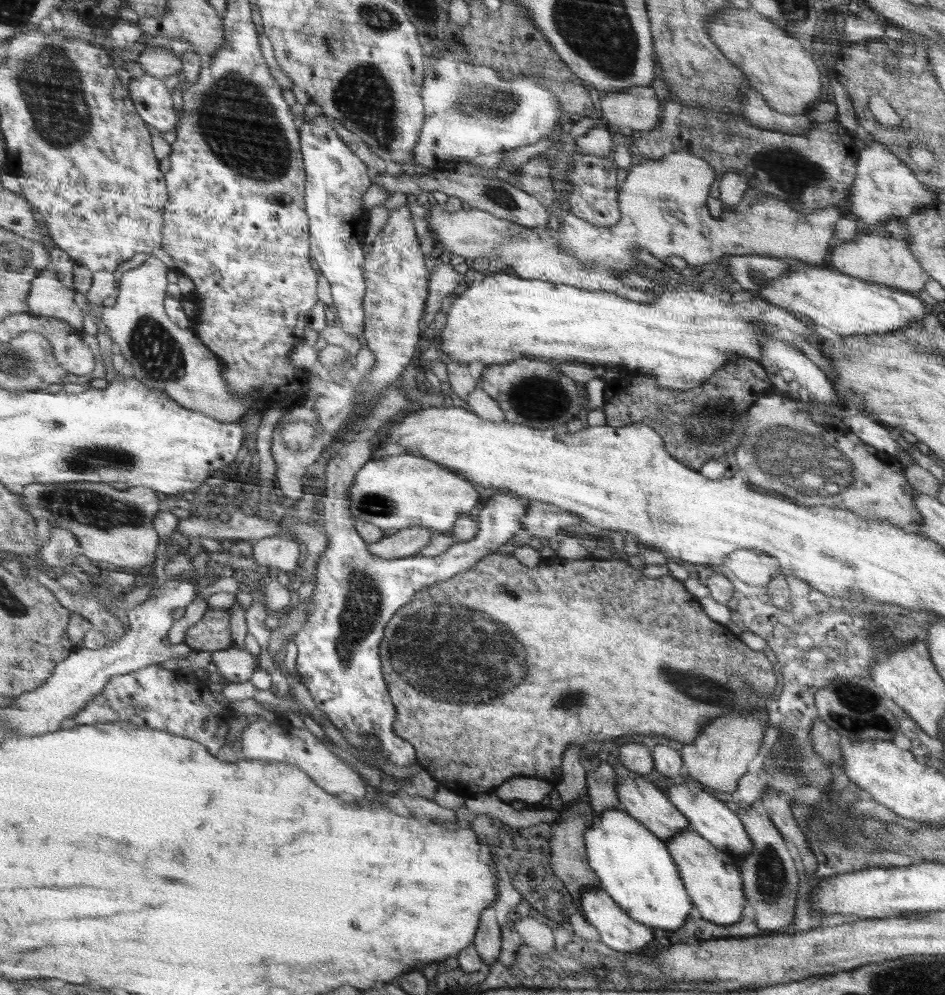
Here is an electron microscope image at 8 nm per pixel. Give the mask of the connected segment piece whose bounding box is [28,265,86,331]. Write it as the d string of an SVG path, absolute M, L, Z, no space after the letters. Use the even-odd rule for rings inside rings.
M56 266L46 268L36 278L28 296L30 312L34 315L67 320L81 331L85 330L84 310L76 303L76 291L62 282Z

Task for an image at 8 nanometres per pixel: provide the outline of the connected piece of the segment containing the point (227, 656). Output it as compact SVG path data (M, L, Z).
M232 646L230 649L219 650L214 653L216 666L221 670L228 683L243 683L248 681L254 670L258 668L259 658L250 651L240 650Z

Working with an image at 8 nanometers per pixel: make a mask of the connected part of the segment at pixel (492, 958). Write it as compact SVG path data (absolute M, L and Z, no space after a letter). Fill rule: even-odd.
M492 904L492 908L488 908L488 912L484 912L484 916L480 918L480 926L478 926L476 940L474 940L475 952L478 954L479 960L484 967L488 968L498 963L501 952L501 929L496 922L494 904Z

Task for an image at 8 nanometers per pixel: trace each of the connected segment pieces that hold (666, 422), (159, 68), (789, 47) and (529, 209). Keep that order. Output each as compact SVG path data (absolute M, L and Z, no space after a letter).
M748 358L735 360L732 364L726 364L726 368L715 371L708 384L692 390L664 388L652 374L647 373L638 377L616 377L604 381L603 410L606 425L620 428L636 423L647 424L659 433L667 452L676 461L687 468L699 470L712 458L720 459L722 454L734 452L740 446L740 438L748 428L748 406L766 396L766 390L772 386L770 382L773 378L770 378L761 364Z
M155 49L144 51L139 56L139 70L156 78L168 79L169 76L178 74L184 68L182 57L172 51Z
M732 6L732 10L730 8L724 10L720 16L716 16L714 22L708 24L708 32L712 32L712 40L716 40L716 44L720 44L720 48L724 48L724 54L728 56L728 60L732 60L734 64L740 64L740 68L744 68L744 74L748 76L754 89L762 93L762 97L773 110L788 115L803 115L804 110L809 110L810 106L813 106L812 102L822 96L820 72L818 72L818 66L814 64L814 60L810 56L806 56L806 52L802 50L802 44L794 36L783 32L779 25L762 14L752 11L750 8L736 9Z
M472 160L460 161L447 169L430 171L422 175L375 173L372 182L382 186L390 195L393 192L402 192L402 194L410 195L411 198L422 194L422 192L440 190L447 196L460 198L471 208L488 212L496 218L518 223L528 228L544 228L548 224L548 210L537 197L524 192L521 188L514 187L507 180L495 178L495 172L486 172L486 169L474 169Z

